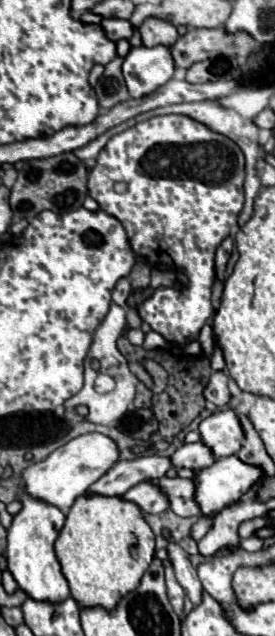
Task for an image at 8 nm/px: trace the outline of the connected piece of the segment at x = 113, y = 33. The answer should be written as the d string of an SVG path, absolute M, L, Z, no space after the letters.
M104 18L102 22L102 28L106 28L106 36L110 36L110 40L118 42L120 38L130 38L134 28L128 20L120 20L120 18Z

